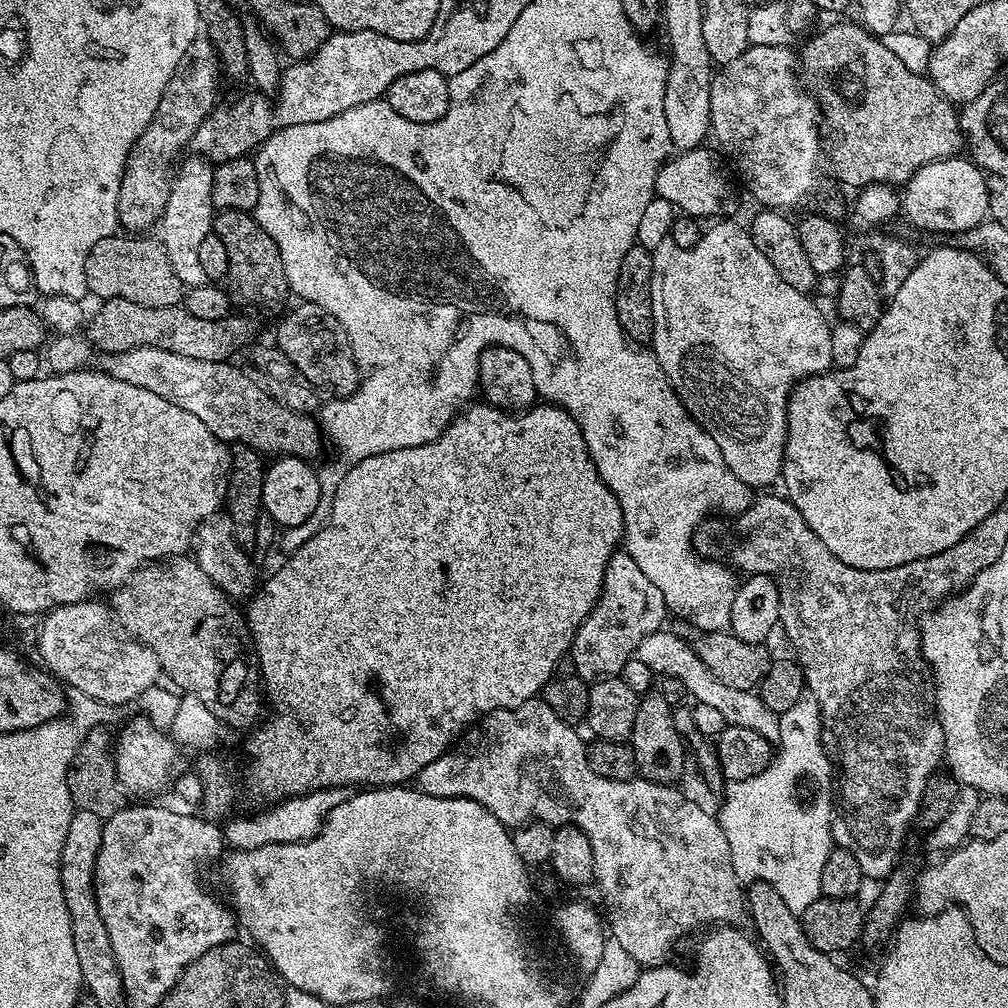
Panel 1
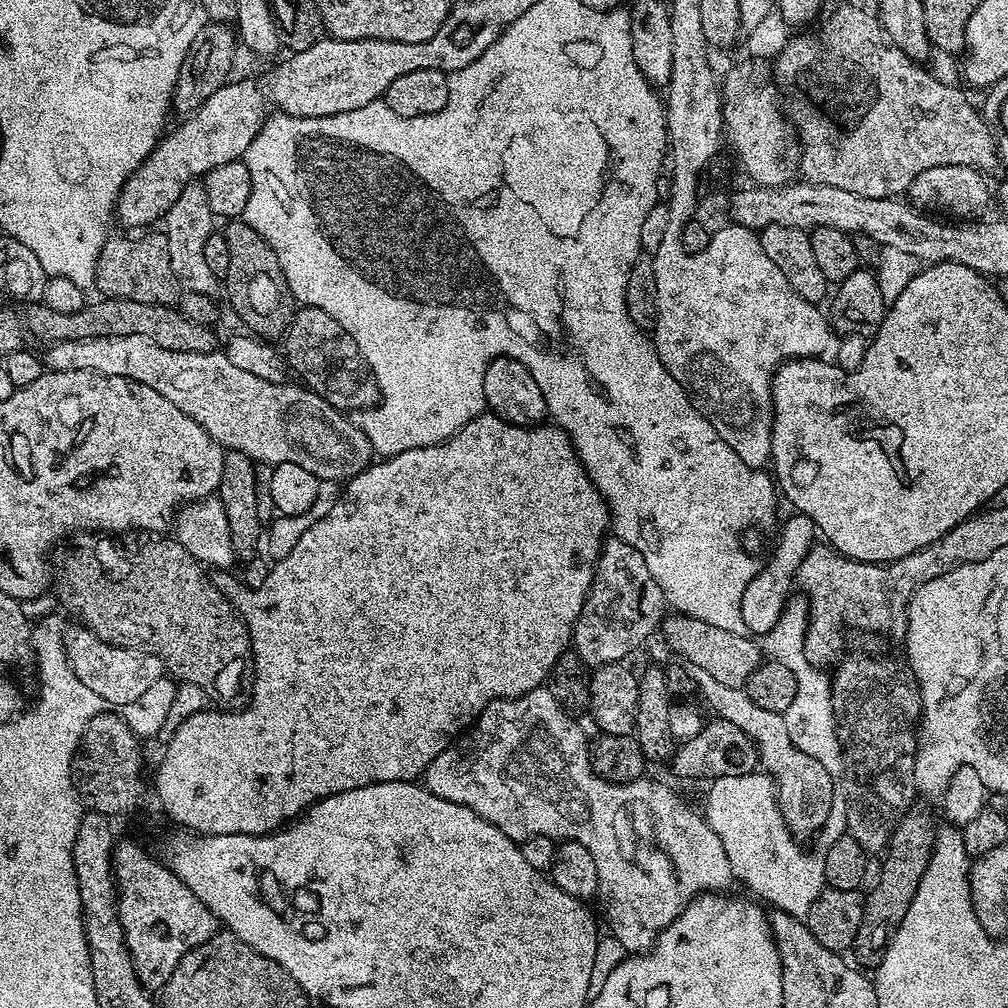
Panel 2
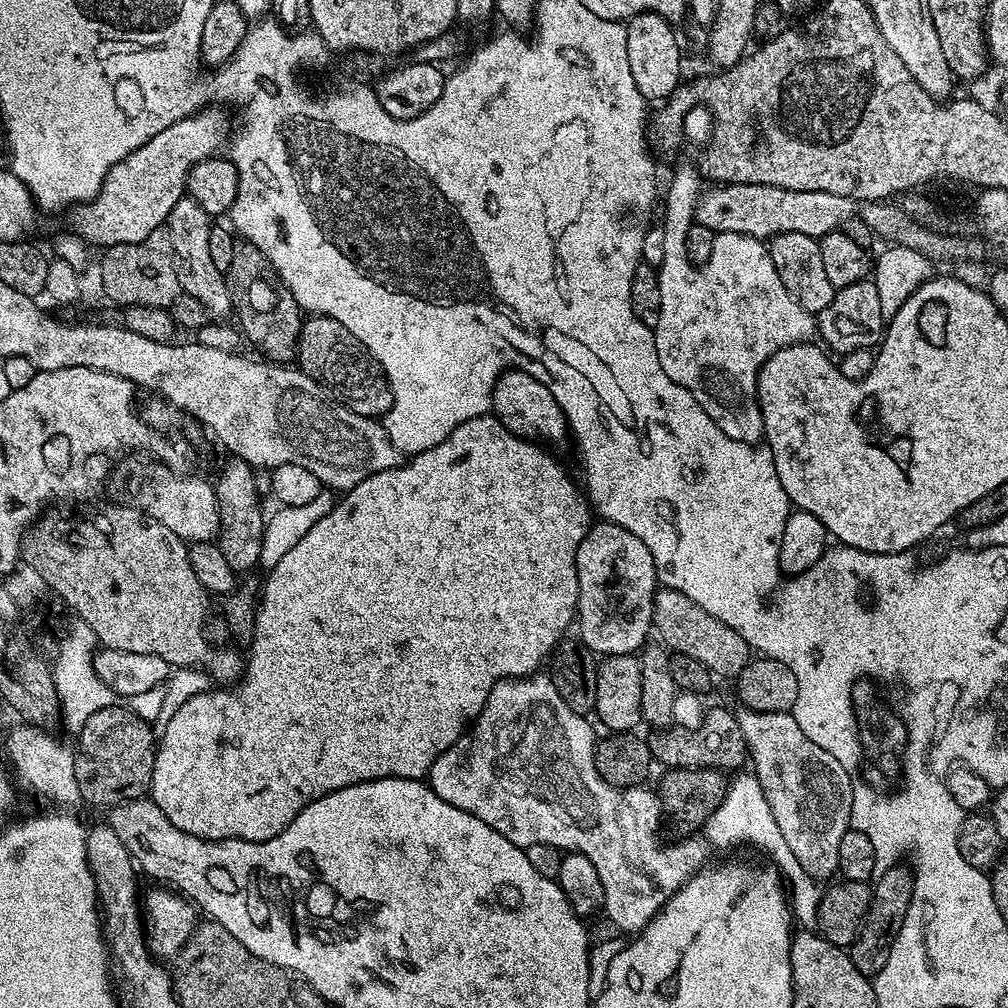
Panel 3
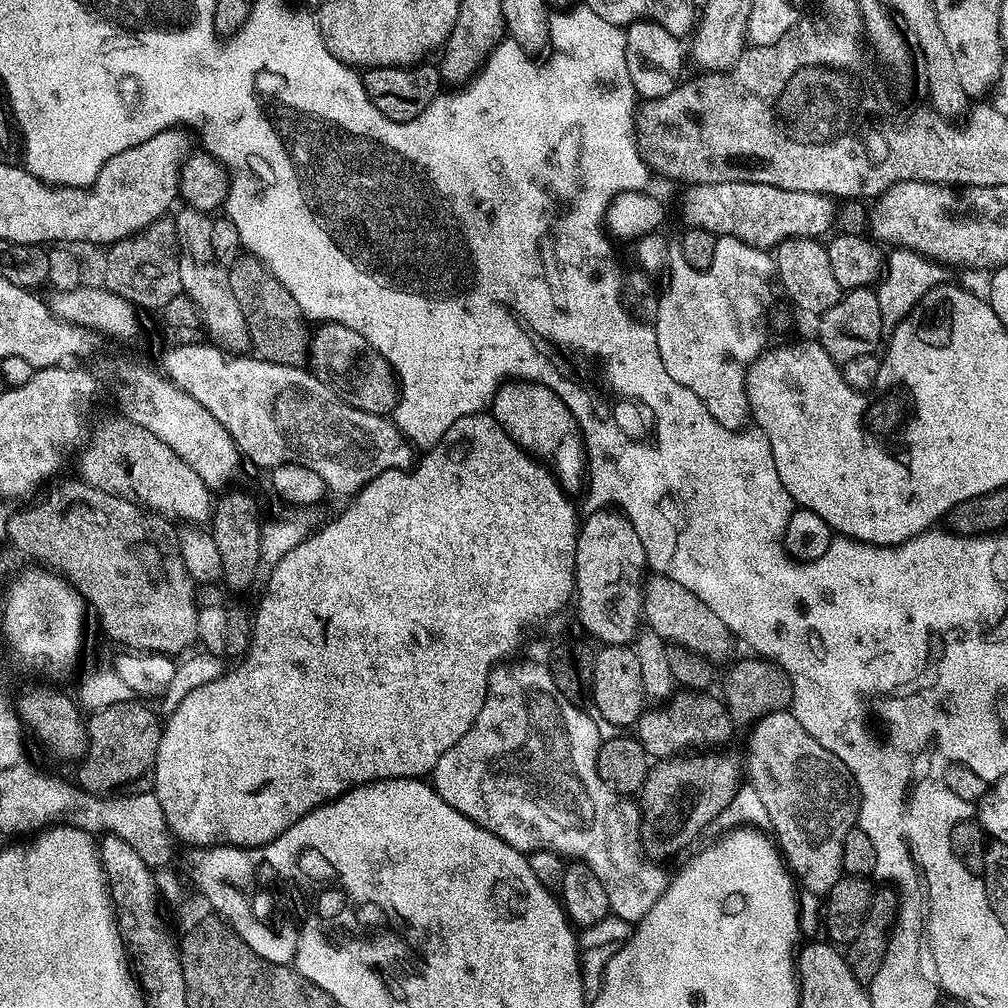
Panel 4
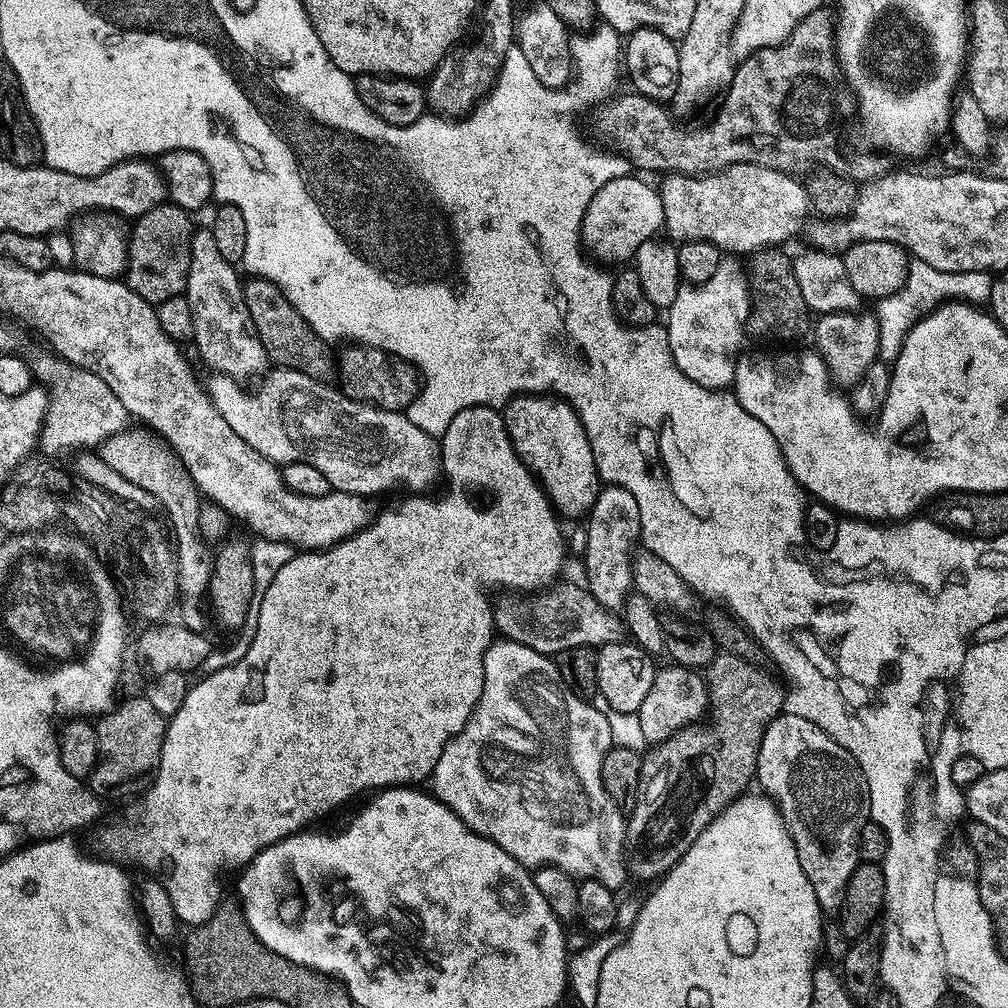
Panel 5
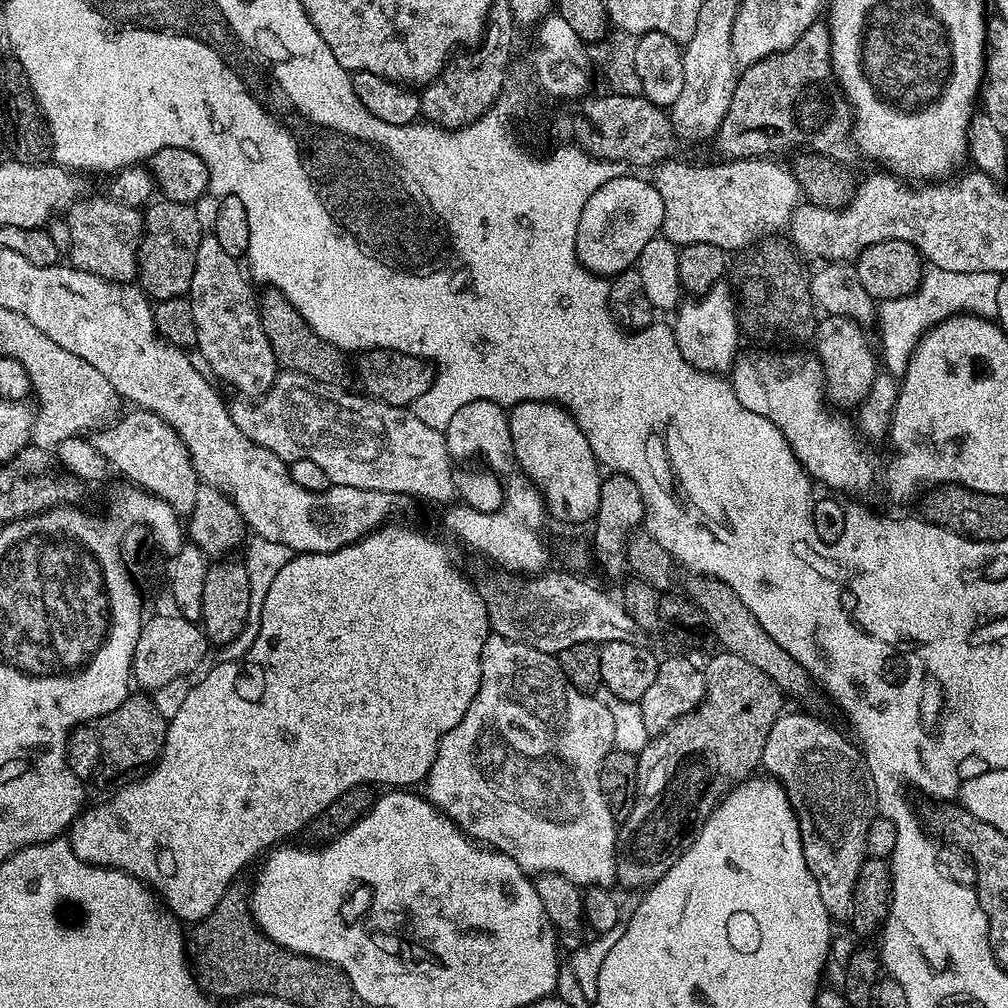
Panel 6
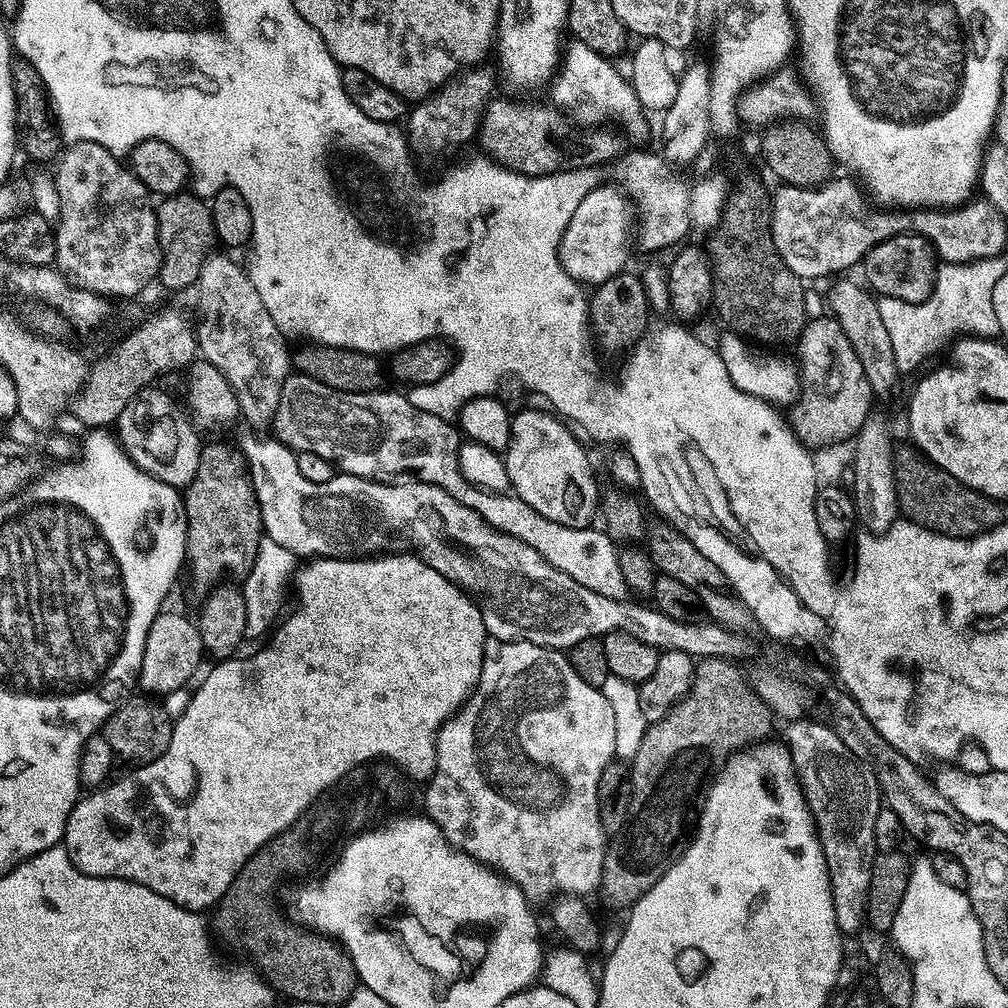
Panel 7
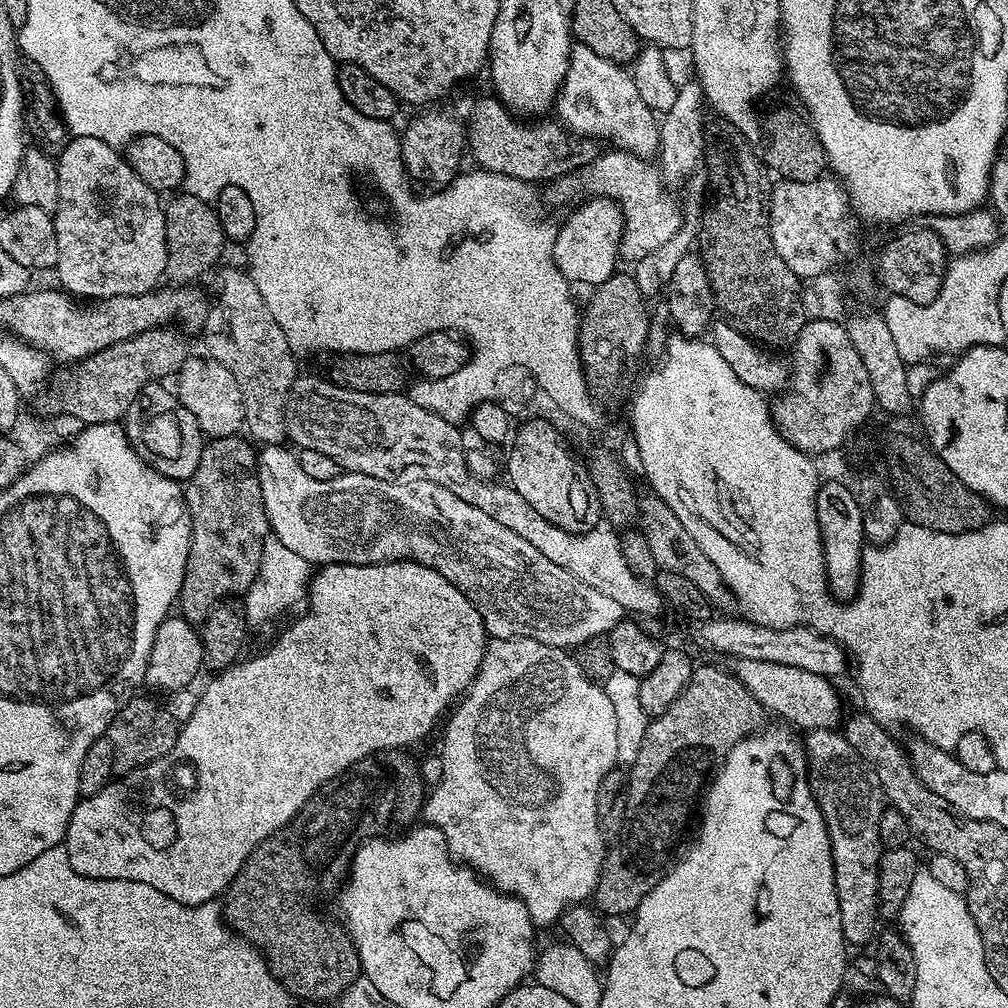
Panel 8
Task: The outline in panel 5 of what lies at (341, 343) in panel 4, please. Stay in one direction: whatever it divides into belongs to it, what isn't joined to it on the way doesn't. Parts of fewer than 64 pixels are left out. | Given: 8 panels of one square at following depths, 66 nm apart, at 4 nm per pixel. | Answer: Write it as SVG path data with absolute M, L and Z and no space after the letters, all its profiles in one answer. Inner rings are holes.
M352 342L347 346L334 360L334 380L344 395L391 412L404 412L415 401L412 399L418 396L418 373L411 364L368 344Z

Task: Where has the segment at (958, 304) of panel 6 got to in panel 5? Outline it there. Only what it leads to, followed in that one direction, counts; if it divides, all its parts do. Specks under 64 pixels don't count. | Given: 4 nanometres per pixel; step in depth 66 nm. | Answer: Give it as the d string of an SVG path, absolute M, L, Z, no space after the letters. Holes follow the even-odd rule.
M909 259L904 285L894 294L875 301L874 315L878 322L879 359L894 362L902 350L906 334L919 320L945 302L967 302L977 306L992 299L993 277L987 272L943 272L926 262Z

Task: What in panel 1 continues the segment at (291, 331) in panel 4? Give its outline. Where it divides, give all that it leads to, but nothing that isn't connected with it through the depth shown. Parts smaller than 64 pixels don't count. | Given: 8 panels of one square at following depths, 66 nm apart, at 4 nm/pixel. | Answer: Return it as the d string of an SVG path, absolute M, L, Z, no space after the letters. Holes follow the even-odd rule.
M238 209L217 211L214 219L214 234L218 238L222 238L223 244L226 245L226 255L230 257L230 270L226 277L226 288L230 293L233 305L241 304L244 307L241 309L244 310L252 310L248 308L272 308L275 304L282 303L287 296L290 296L286 270L282 266L278 246L274 242L274 238L270 238L270 234L266 234L266 230L262 230L262 226L251 211L240 211Z

